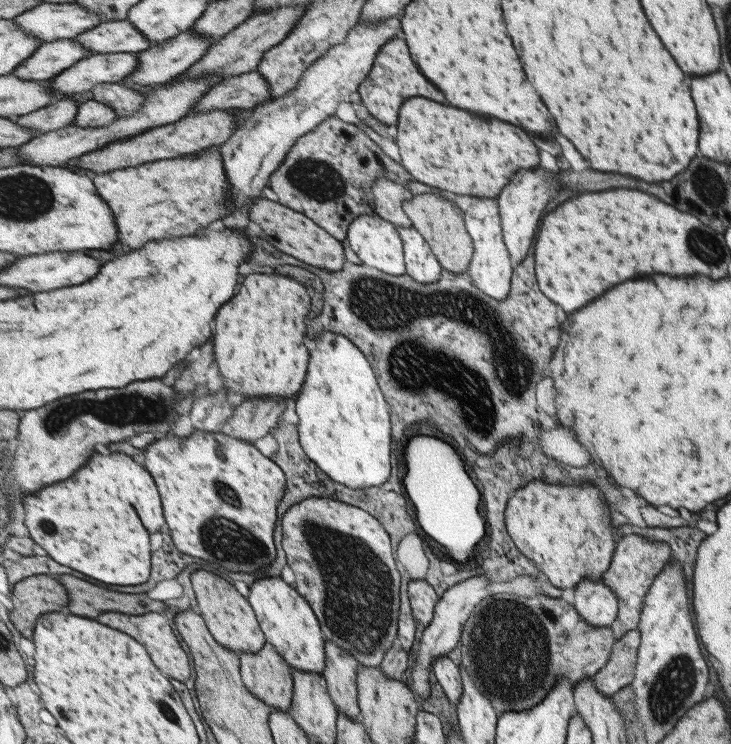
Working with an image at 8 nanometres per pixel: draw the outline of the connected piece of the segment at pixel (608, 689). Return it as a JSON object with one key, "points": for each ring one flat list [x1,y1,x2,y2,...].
{"points":[[637,627,616,639,605,666,590,677,598,692,610,697,633,680,637,646,639,646]]}

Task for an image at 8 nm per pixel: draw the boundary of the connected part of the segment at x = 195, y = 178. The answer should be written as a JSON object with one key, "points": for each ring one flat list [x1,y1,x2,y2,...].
{"points":[[214,147,185,154,179,158,151,162,139,168,112,170,95,176,101,196,115,212,119,224,119,242,111,250,89,252,101,262,109,262,115,256,143,248,151,240,191,236,203,226,219,218,227,219,235,208,231,198,231,185,224,170,224,156]]}

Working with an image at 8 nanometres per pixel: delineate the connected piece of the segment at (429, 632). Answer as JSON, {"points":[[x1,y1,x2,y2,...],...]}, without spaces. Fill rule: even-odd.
{"points":[[473,576,469,580,453,584,453,586,450,586,441,594,441,600,437,602,434,609,433,621,427,623,421,633,417,659,415,659,414,665,411,668,411,673,402,678,410,682,409,686,412,686,412,690,419,694,421,698,427,699,429,695,429,670,433,660,446,655,447,652,451,652,453,647,458,644,458,639,462,633,462,626,467,623,472,609,484,598,492,595,491,591,488,591,489,583,490,580,486,576]]}

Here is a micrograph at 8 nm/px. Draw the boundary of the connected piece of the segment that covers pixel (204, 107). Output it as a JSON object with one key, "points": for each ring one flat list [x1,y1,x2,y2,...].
{"points":[[261,69,221,80,192,108,192,112,253,109,271,99,270,84]]}

